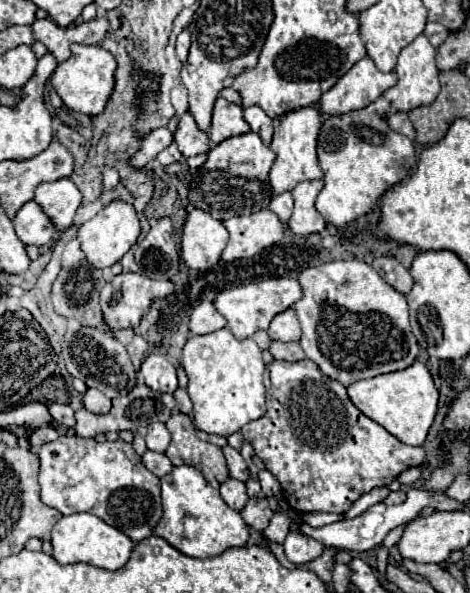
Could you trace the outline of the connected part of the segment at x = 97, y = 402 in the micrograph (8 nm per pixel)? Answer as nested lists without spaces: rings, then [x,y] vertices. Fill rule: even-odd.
[[[88,389],[88,391],[82,395],[82,405],[84,405],[84,409],[88,409],[90,413],[100,413],[100,415],[108,413],[110,407],[112,407],[110,399],[104,397],[100,391],[94,391],[94,389]]]

